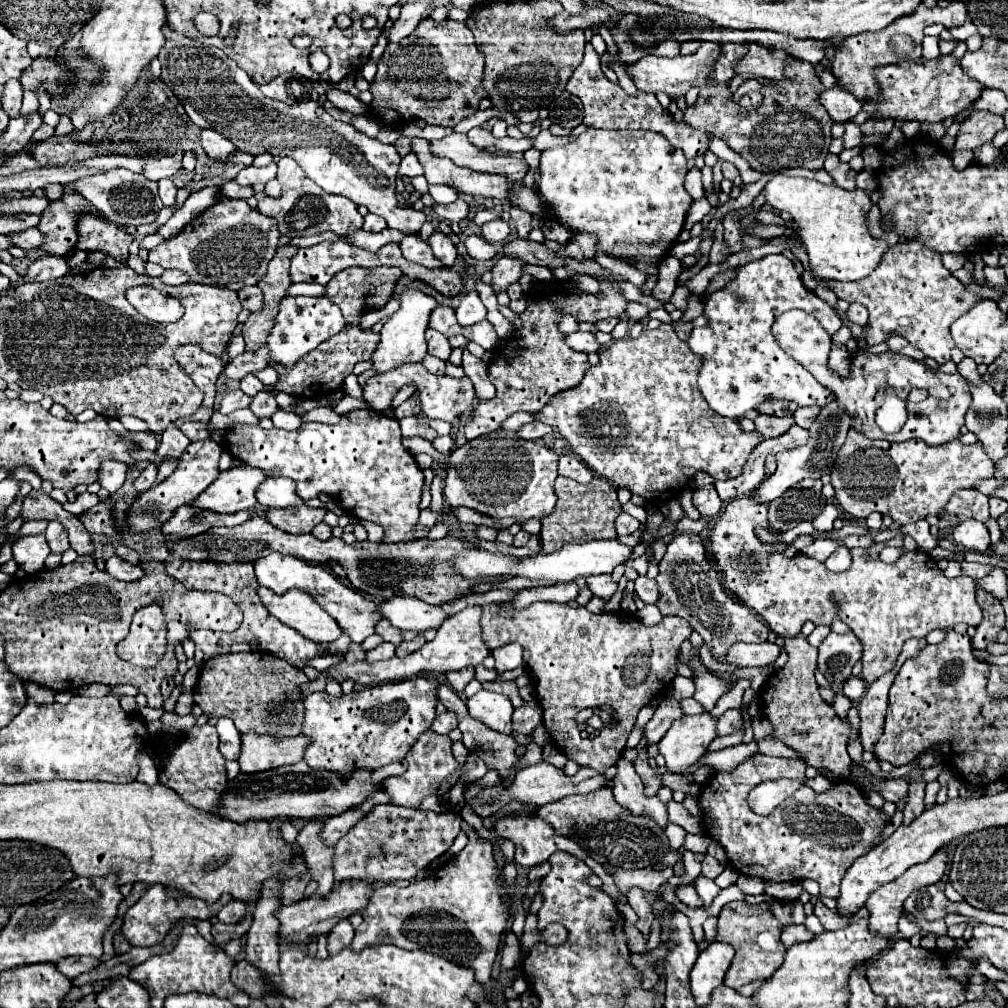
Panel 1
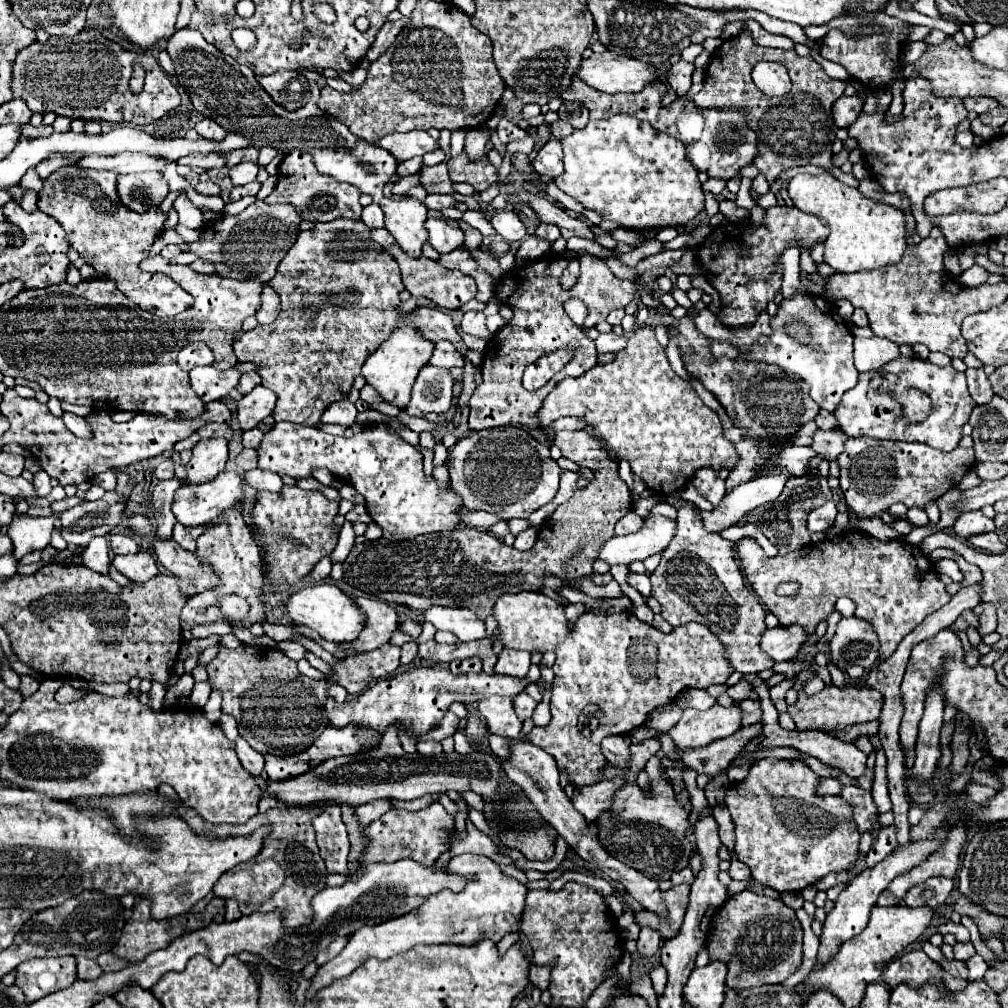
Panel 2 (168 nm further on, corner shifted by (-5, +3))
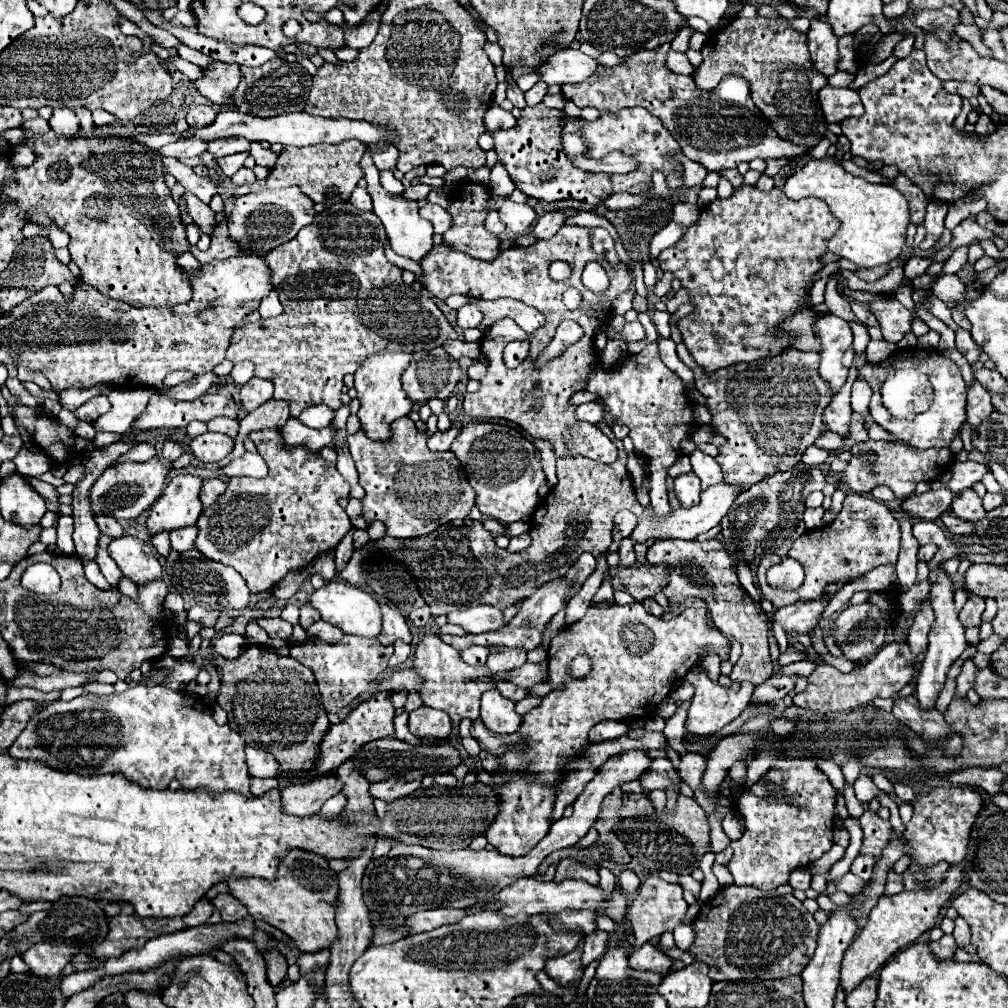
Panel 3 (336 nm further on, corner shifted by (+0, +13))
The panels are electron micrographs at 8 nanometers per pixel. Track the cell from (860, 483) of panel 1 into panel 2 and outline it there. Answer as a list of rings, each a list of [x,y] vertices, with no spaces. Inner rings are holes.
[[[847,438],[837,464],[841,468],[839,482],[847,506],[859,518],[871,518],[885,512],[895,502],[907,508],[923,508],[927,502],[937,500],[949,488],[955,488],[967,470],[975,466],[975,450],[957,446],[951,452],[941,452],[921,442]]]

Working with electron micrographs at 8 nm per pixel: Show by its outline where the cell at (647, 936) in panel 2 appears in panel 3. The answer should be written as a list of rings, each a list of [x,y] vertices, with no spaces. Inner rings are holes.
[[[650,942],[646,946],[642,946],[640,950],[630,954],[630,968],[634,968],[634,970],[648,970],[648,972],[668,974],[668,972],[672,972],[672,964],[670,962],[672,960],[668,956],[664,956]]]

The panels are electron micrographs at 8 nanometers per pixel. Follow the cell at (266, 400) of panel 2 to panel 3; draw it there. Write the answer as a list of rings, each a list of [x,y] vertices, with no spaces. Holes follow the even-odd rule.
[[[260,378],[248,380],[240,390],[244,410],[252,412],[258,406],[262,406],[264,402],[268,402],[272,398],[272,390],[274,390],[274,386],[270,384],[270,380],[260,380]]]

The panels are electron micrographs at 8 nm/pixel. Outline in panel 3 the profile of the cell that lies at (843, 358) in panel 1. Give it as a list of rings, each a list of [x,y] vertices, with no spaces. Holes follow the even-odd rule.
[[[820,316],[816,322],[818,328],[818,338],[822,342],[822,364],[820,364],[820,376],[830,384],[832,392],[838,392],[842,384],[848,378],[848,368],[842,364],[842,356],[852,344],[852,330],[846,320],[838,316]]]

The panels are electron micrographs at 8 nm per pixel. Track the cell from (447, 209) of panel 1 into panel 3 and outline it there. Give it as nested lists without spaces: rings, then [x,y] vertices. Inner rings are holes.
[[[418,184],[418,186],[410,186],[410,188],[406,188],[406,190],[402,192],[402,196],[408,198],[408,200],[424,200],[424,198],[428,196],[430,190],[432,190],[432,188],[426,186],[426,184]]]

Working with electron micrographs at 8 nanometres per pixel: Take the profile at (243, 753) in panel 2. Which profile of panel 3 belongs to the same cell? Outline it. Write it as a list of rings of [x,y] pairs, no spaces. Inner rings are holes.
[[[246,746],[246,758],[248,758],[248,770],[256,778],[278,778],[278,774],[282,772],[280,764],[266,750]]]

